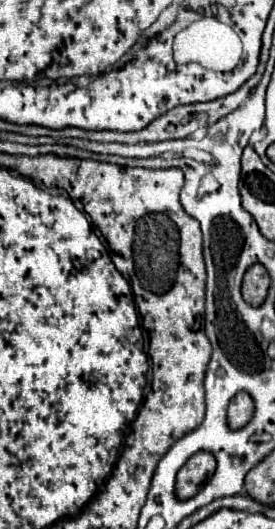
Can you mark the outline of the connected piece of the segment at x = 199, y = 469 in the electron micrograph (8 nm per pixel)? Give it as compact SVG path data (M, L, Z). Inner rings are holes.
M199 451L187 459L187 463L177 473L175 493L177 499L189 499L199 493L199 489L213 477L217 467L215 457L209 451Z

